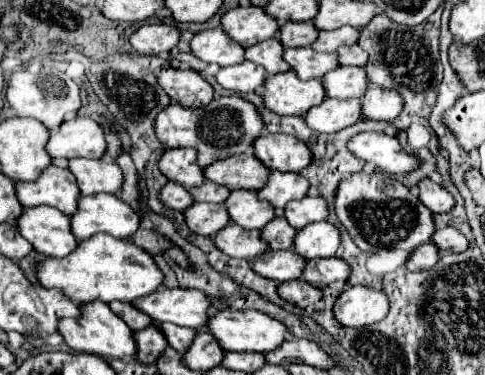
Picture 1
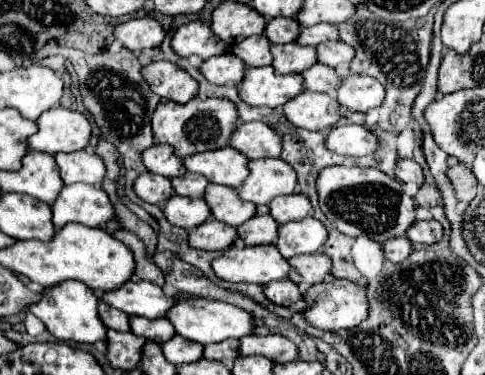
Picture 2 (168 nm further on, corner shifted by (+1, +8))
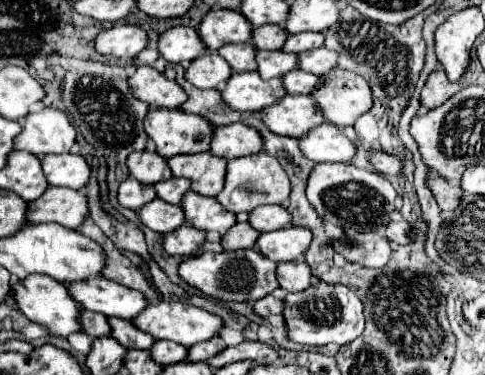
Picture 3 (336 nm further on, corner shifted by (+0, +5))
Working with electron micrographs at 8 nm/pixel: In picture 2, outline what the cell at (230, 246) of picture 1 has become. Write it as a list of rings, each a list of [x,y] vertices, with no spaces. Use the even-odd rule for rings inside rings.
[[[216,218],[206,220],[202,226],[190,230],[190,246],[200,250],[224,252],[236,242],[236,230],[228,224],[220,224]]]

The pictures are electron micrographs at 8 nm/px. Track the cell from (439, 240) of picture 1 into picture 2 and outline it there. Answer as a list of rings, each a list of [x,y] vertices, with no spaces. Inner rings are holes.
[[[418,220],[408,230],[408,238],[412,240],[412,244],[436,244],[442,240],[442,236],[444,228],[436,220]]]

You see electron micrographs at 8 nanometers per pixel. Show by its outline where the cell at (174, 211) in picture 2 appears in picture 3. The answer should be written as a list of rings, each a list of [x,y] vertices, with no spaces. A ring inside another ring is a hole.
[[[161,199],[149,201],[145,207],[139,209],[139,219],[145,227],[165,235],[183,225],[183,211],[177,205],[169,205]]]

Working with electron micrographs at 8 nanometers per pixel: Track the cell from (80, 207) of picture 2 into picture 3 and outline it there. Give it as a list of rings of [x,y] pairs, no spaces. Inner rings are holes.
[[[47,187],[39,199],[29,201],[29,223],[59,223],[77,229],[87,215],[87,199],[75,189]]]

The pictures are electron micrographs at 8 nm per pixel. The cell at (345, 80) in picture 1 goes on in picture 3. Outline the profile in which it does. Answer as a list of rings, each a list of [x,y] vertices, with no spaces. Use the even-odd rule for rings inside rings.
[[[297,69],[289,71],[289,75],[283,75],[281,81],[283,81],[283,89],[289,95],[309,95],[311,89],[317,85],[315,75],[309,75],[309,73],[297,71]]]

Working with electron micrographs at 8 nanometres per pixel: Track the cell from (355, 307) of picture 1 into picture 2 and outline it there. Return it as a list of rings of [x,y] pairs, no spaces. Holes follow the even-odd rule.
[[[332,280],[332,282],[320,282],[316,286],[310,286],[308,292],[304,294],[304,300],[308,304],[306,308],[306,320],[322,330],[328,332],[338,332],[338,328],[354,328],[362,320],[368,318],[368,298],[366,298],[366,288],[358,286],[350,280]]]

